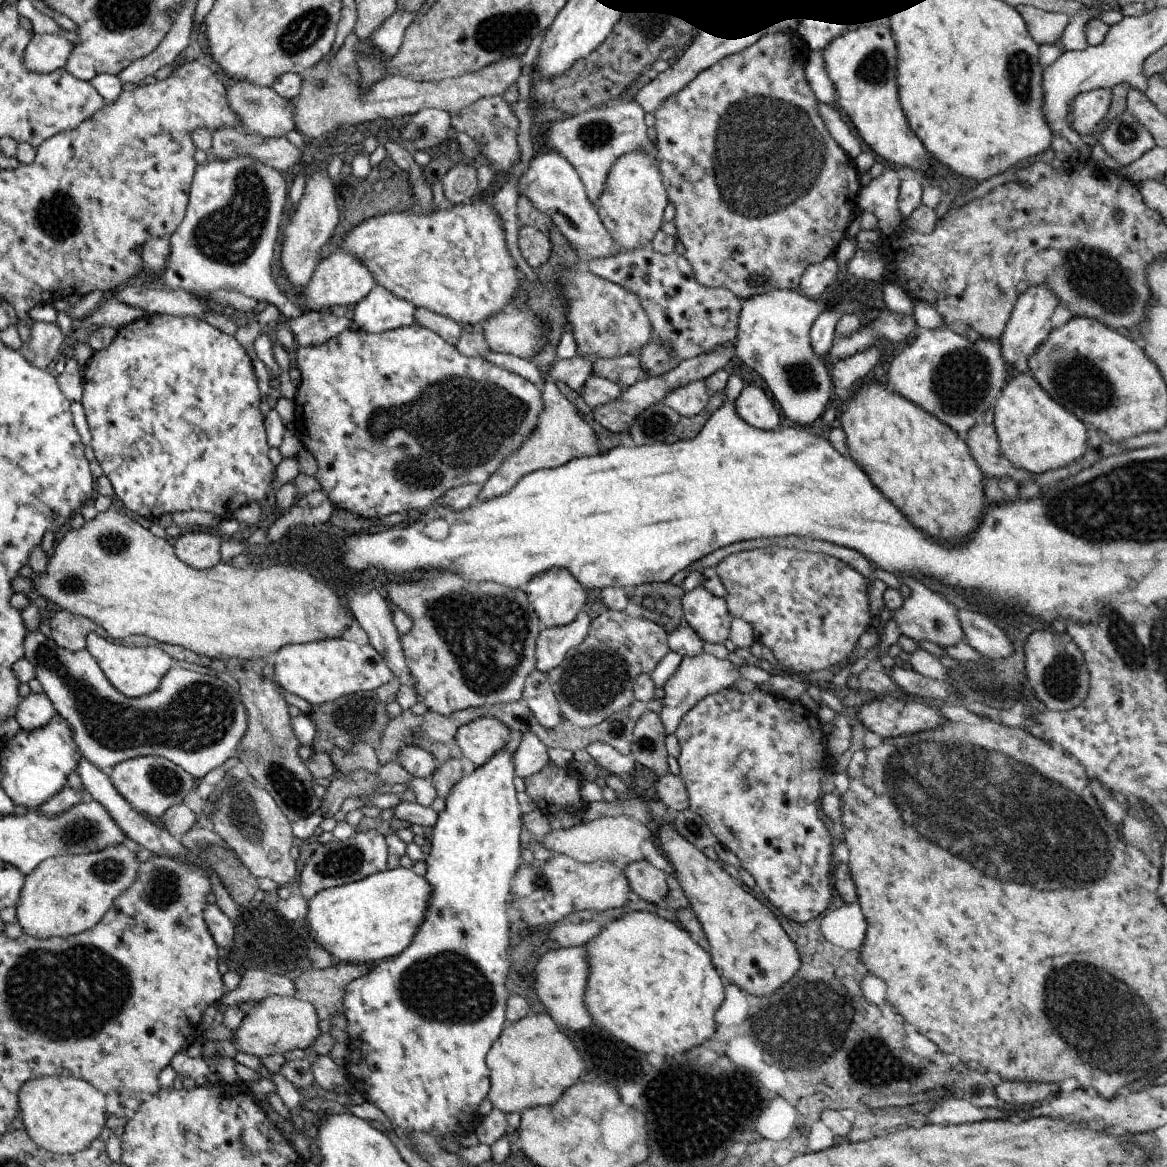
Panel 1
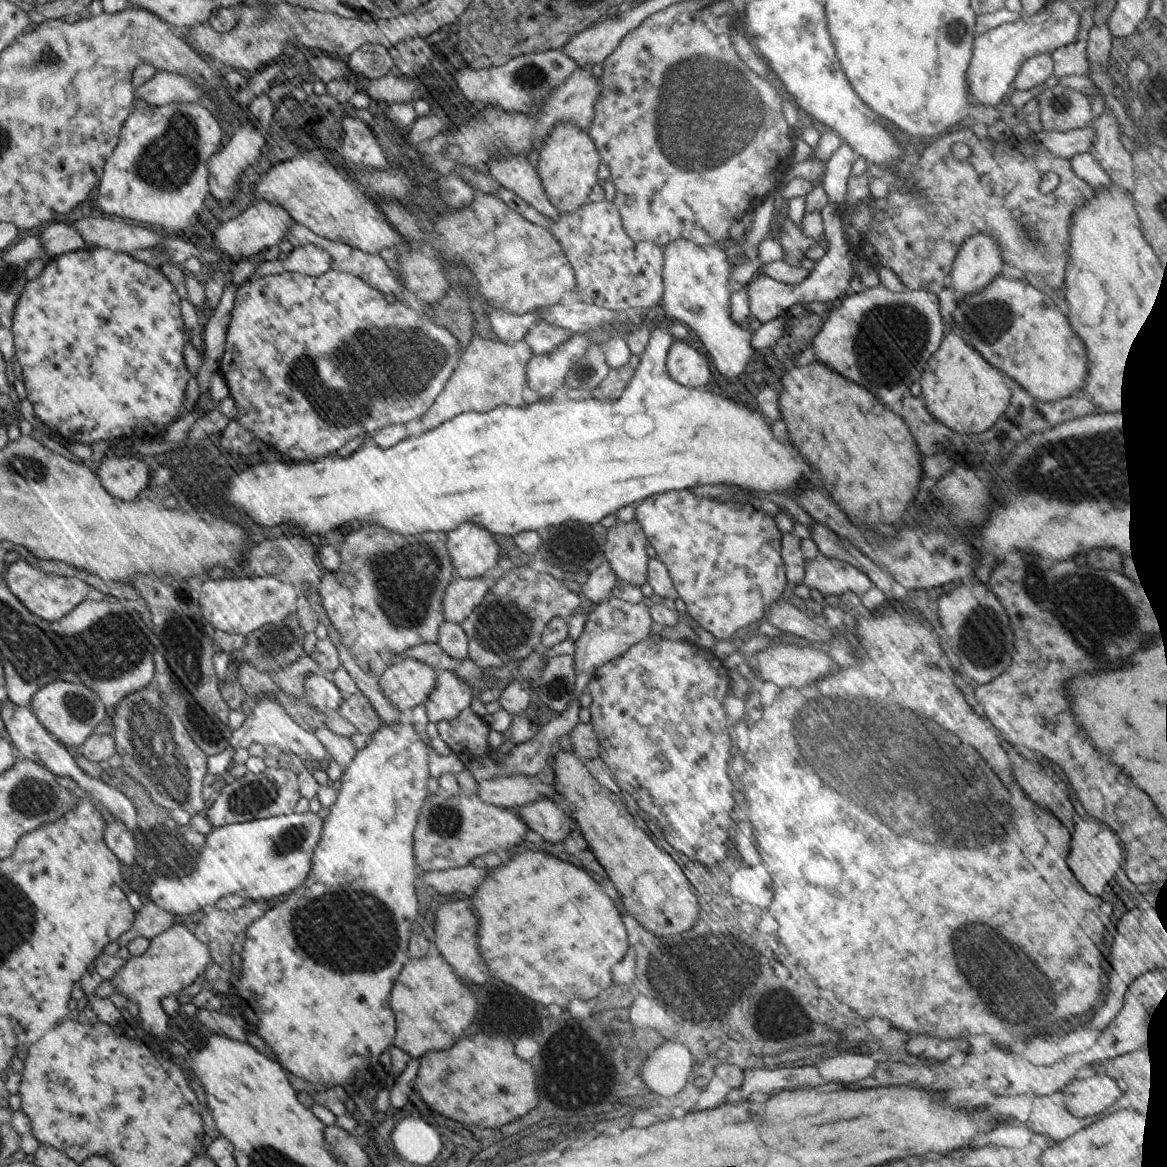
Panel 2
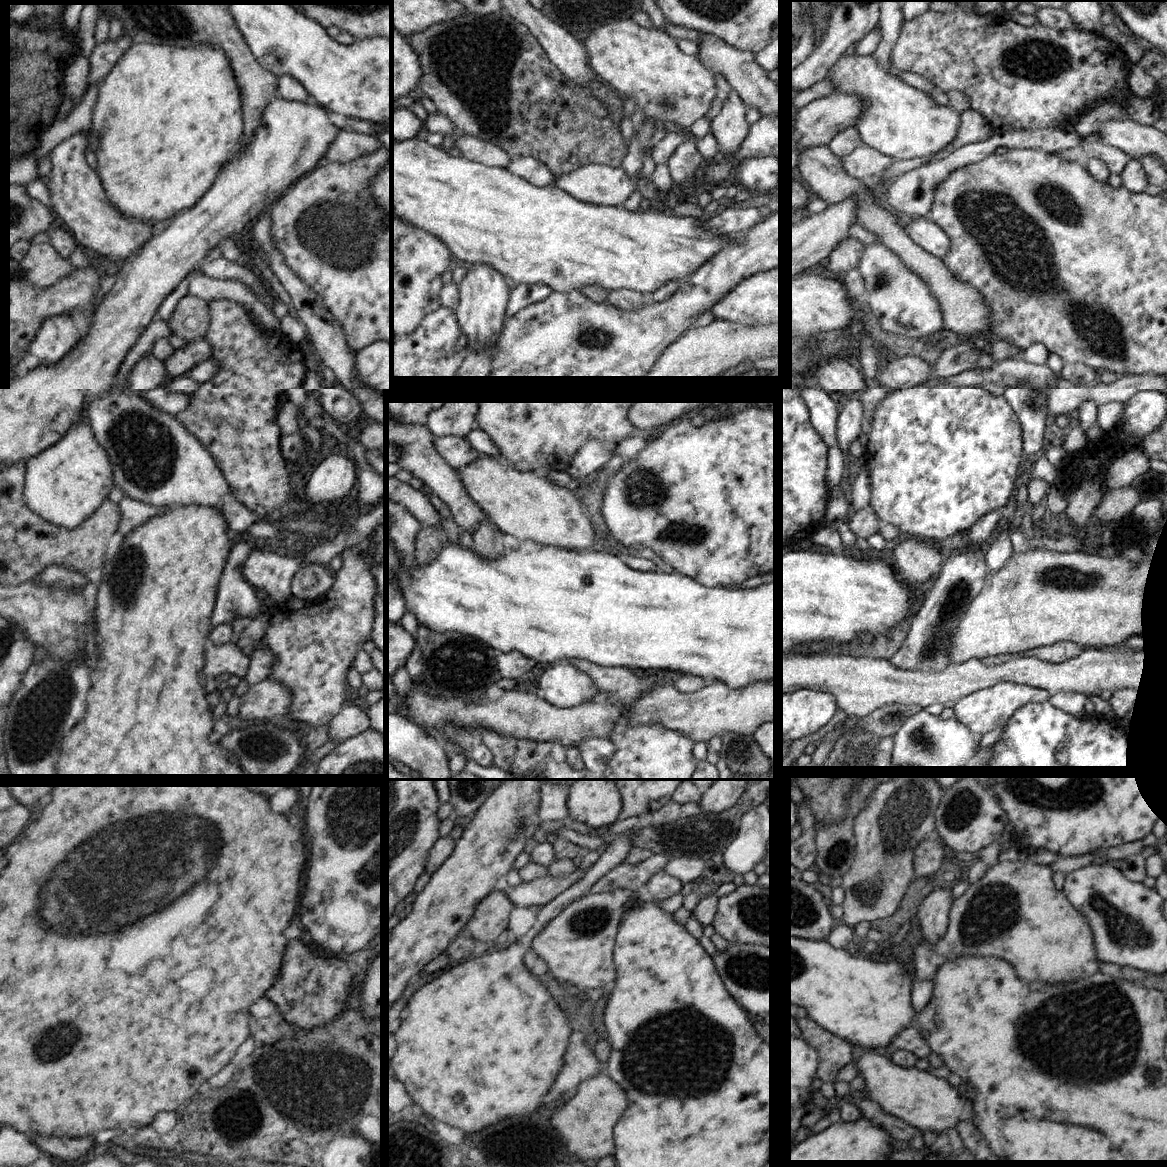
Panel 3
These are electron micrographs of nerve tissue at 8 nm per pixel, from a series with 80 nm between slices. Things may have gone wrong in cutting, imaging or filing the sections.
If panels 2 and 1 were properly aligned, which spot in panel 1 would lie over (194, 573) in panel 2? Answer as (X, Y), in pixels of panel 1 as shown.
(272, 639)

